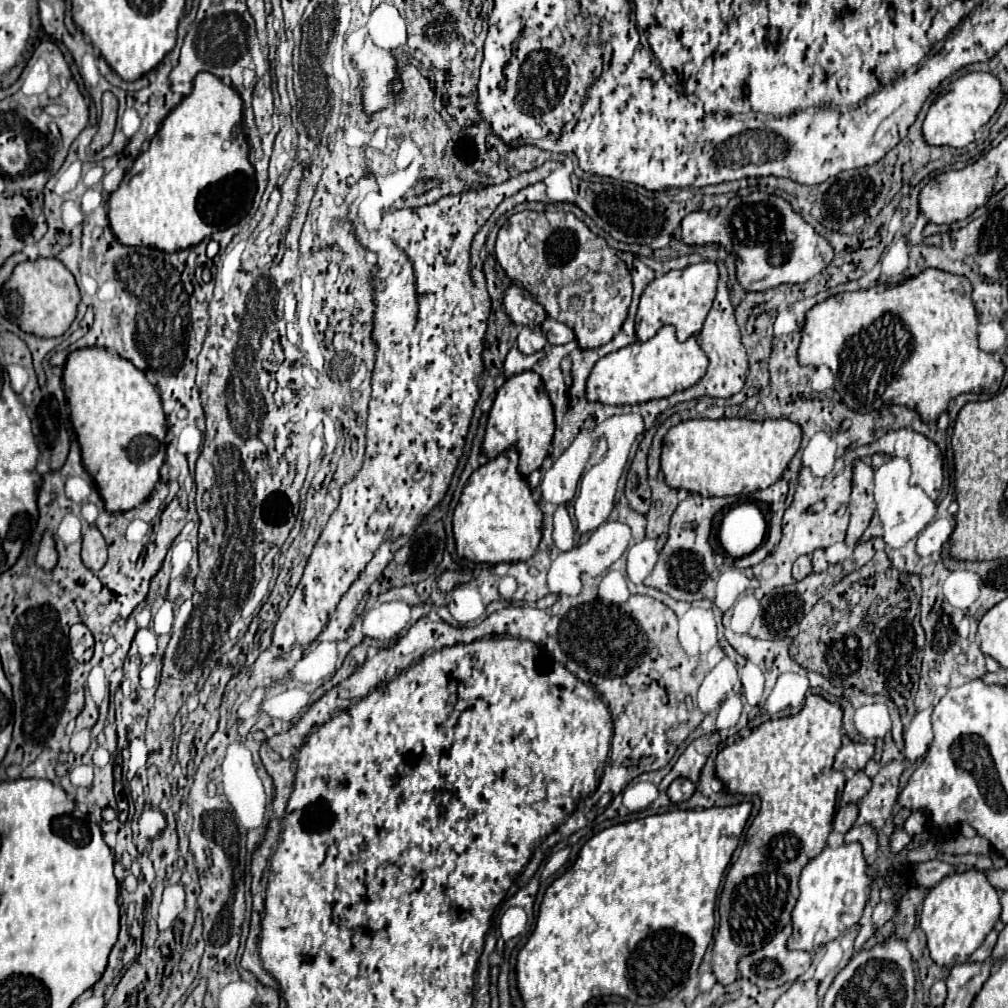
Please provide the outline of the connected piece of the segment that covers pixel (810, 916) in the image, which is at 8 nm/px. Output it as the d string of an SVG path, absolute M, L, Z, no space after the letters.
M844 843L840 847L824 847L818 857L814 857L800 875L800 897L794 907L792 925L800 931L804 941L814 945L824 945L842 937L848 929L856 927L864 907L868 903L868 889L874 877L868 875L868 863L862 855L860 843Z

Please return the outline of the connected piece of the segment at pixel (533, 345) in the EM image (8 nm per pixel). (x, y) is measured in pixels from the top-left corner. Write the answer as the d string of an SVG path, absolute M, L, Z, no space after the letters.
M530 325L530 327L524 327L520 331L516 345L518 345L518 349L522 353L536 353L536 351L540 351L546 345L546 337L544 337L540 327Z

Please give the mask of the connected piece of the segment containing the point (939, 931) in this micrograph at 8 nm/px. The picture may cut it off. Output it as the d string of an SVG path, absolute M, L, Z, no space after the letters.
M970 869L952 877L930 889L922 903L920 927L926 933L930 957L940 967L954 967L968 963L968 957L984 943L986 935L994 929L1000 919L1000 901L994 887L990 887L982 871Z

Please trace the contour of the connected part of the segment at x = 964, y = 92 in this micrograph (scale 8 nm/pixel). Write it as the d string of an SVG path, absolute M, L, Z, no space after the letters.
M968 73L956 79L950 85L950 91L940 97L928 109L928 115L922 125L922 135L930 145L948 145L948 147L966 147L974 141L974 133L984 127L990 117L996 113L1004 97L1002 85L992 73Z

